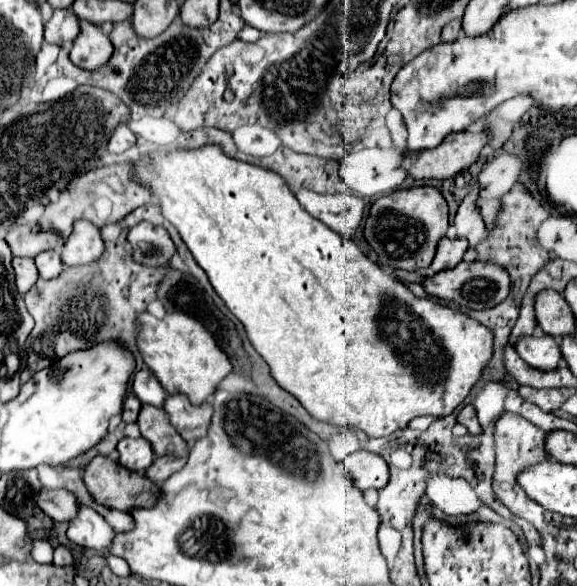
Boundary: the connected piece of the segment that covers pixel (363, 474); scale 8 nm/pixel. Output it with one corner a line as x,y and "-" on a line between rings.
359,450
353,452
351,456
347,456
345,460
345,468
351,476
351,480
355,482
357,488
367,490
367,488
383,488
389,482
389,466
387,462
373,452
367,450

